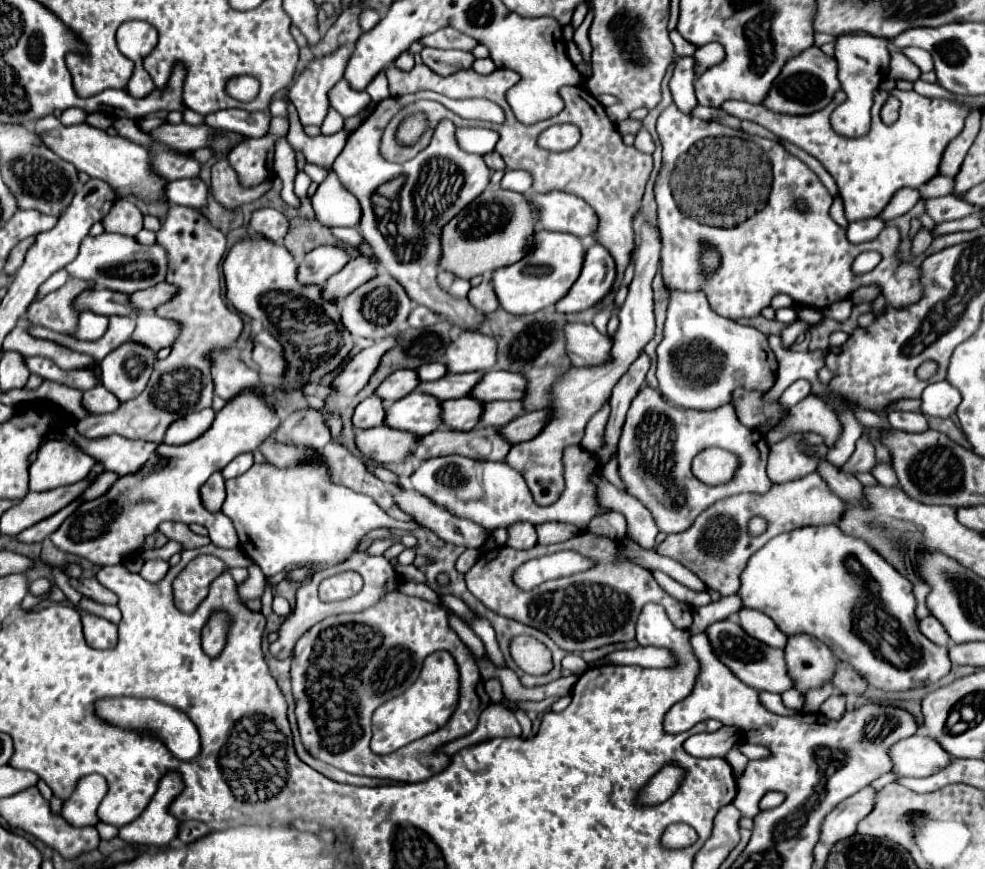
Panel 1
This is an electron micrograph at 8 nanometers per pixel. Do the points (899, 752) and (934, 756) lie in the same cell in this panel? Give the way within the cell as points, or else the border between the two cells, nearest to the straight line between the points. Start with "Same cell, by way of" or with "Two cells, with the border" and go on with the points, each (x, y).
Same cell, by way of (917, 756)

